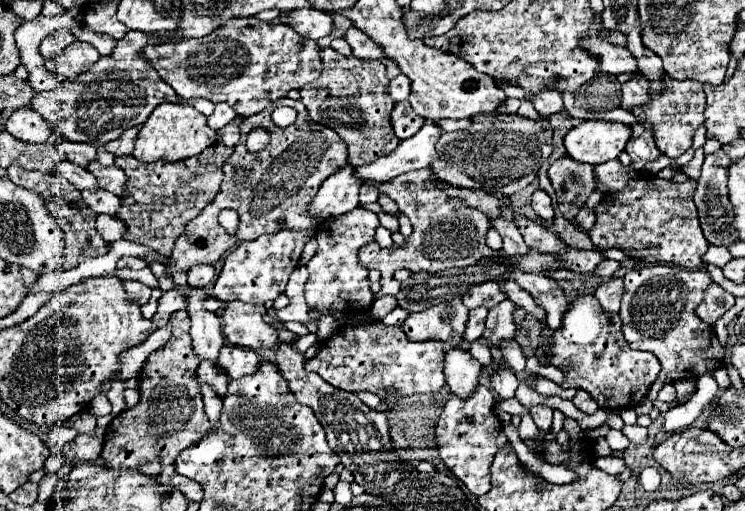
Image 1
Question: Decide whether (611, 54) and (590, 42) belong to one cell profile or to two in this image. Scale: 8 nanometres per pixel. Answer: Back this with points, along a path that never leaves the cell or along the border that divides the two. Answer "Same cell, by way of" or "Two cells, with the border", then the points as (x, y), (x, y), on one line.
Same cell, by way of (602, 48)

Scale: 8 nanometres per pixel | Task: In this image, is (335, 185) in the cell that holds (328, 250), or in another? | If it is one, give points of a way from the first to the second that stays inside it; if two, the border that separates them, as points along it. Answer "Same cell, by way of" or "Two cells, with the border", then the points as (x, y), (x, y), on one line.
Two cells, with the border (321, 220), (327, 220), (328, 218), (345, 214), (360, 206)

